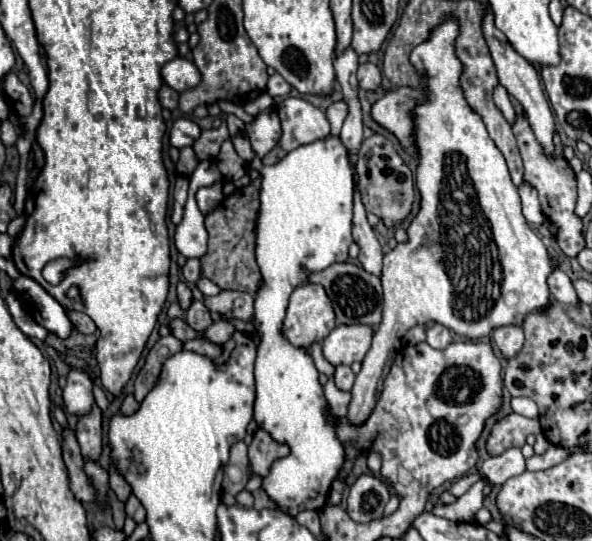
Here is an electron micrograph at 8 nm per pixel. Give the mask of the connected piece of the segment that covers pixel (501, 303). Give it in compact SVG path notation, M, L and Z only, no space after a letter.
M445 17L429 35L427 41L417 45L409 59L421 77L427 77L425 103L413 109L415 121L415 147L417 147L417 171L415 185L421 195L419 213L407 227L407 241L397 243L397 247L383 257L383 291L385 307L383 321L375 329L371 349L363 359L363 367L355 377L351 389L351 405L347 419L351 423L363 423L383 387L385 375L401 349L401 337L415 325L439 323L463 339L483 339L489 337L493 329L511 323L523 323L529 313L541 313L551 305L551 293L547 277L555 269L551 255L543 241L533 233L521 213L521 201L517 187L513 185L505 157L489 137L481 115L465 101L459 77L463 65L455 55L455 39L459 35L459 21Z

